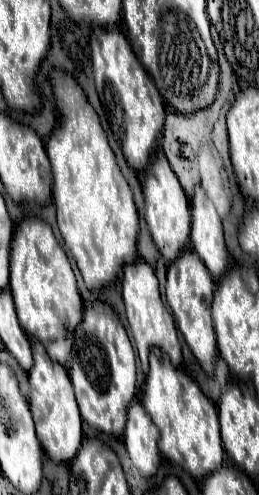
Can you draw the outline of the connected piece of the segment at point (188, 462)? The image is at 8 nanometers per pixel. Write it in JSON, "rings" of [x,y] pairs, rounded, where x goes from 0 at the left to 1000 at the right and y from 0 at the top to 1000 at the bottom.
{"rings":[[[610,705],[579,709],[579,749],[548,790],[548,818],[618,867],[610,903],[641,927],[695,939],[764,968],[857,939],[865,907],[826,814],[780,794],[772,778],[726,754],[672,741],[656,721],[625,717]]]}

